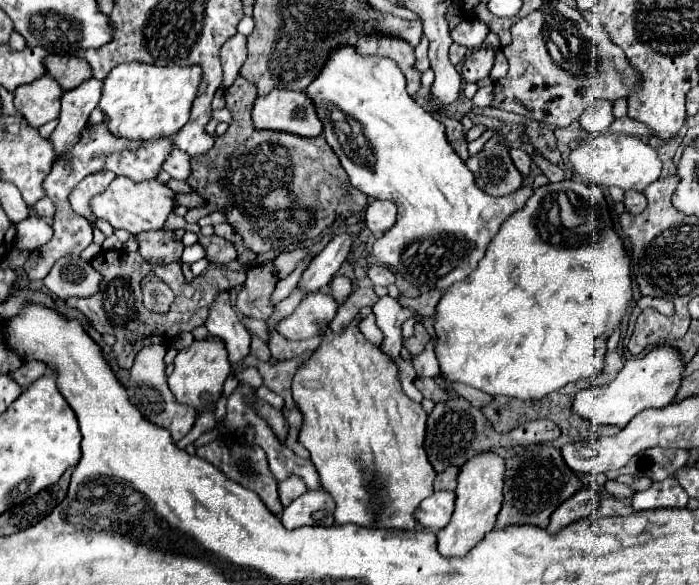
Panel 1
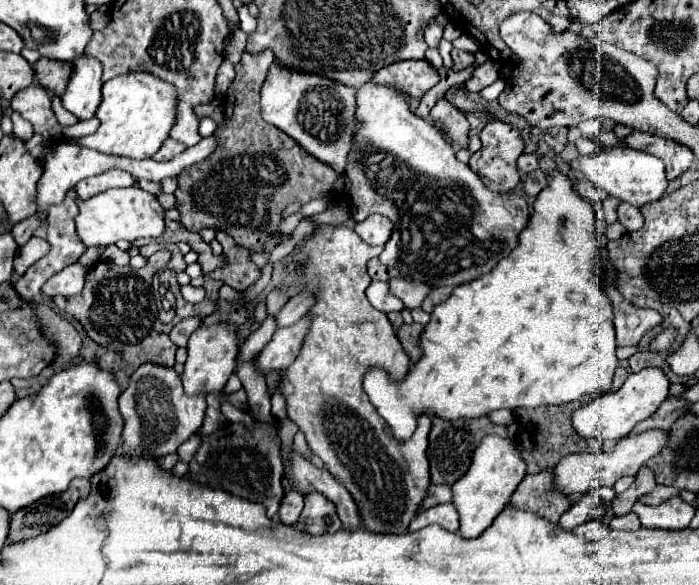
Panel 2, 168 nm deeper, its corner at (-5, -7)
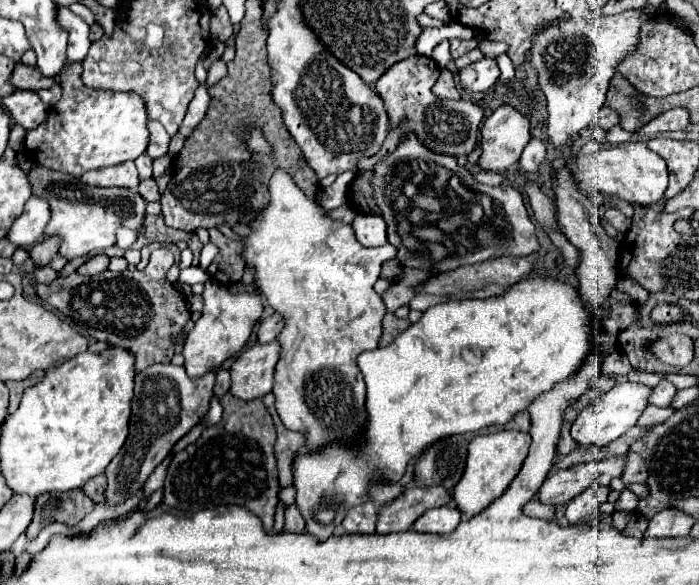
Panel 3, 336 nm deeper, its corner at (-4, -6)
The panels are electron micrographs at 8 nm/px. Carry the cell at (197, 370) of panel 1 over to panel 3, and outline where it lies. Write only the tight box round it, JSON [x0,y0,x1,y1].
[183,282,263,378]

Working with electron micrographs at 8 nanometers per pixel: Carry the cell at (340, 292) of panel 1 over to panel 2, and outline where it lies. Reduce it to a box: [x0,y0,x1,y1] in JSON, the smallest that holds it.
[280,225,432,535]

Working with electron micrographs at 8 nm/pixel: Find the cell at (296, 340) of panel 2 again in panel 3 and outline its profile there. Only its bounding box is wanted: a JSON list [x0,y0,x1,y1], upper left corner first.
[229,344,279,400]

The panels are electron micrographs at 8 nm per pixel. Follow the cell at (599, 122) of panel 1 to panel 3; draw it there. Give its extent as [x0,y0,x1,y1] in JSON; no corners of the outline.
[597,106,619,130]

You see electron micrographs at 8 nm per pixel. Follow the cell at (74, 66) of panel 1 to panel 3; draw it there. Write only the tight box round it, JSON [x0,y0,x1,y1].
[11,64,55,92]

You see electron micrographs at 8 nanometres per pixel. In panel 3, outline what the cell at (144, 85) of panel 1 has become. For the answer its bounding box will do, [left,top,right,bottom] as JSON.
[25,64,149,176]

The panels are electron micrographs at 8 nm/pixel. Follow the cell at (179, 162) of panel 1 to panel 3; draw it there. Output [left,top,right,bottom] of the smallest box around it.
[147,120,171,158]

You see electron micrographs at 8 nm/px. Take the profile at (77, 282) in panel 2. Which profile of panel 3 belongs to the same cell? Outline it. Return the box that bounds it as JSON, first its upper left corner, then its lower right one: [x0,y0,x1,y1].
[31,266,57,284]

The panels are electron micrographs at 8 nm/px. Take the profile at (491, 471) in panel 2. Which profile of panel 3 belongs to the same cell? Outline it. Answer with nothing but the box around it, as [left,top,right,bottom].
[453,430,531,516]

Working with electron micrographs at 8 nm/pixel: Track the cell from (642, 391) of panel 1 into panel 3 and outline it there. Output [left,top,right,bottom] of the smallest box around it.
[571,382,651,446]

